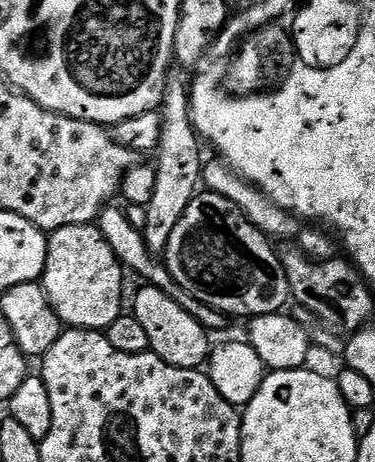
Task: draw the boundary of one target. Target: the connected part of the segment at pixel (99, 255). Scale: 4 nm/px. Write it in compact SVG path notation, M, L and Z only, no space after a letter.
M96 224L67 226L51 231L42 285L54 312L65 327L97 332L107 331L108 326L114 324L114 320L118 320L118 316L125 309L124 275L126 275L124 266L111 251Z

